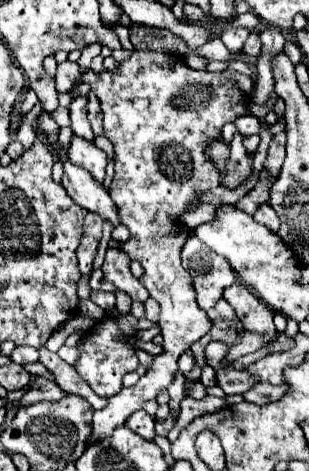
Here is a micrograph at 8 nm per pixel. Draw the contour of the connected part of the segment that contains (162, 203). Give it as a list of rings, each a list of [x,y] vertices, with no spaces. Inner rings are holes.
[[[135,50],[127,60],[119,62],[117,72],[95,74],[89,70],[83,74],[83,82],[91,84],[91,90],[99,96],[103,108],[105,136],[113,142],[115,148],[115,176],[111,184],[111,198],[119,210],[119,222],[125,224],[131,232],[129,240],[119,244],[119,248],[129,254],[131,260],[137,260],[145,274],[141,276],[143,286],[149,290],[161,306],[159,326],[163,330],[163,348],[165,352],[157,356],[151,364],[151,370],[131,388],[123,388],[119,394],[109,398],[109,404],[103,410],[93,414],[93,434],[89,444],[101,442],[113,434],[117,426],[123,426],[125,420],[141,410],[143,402],[153,400],[159,390],[167,388],[177,370],[177,360],[183,352],[191,348],[201,336],[211,330],[211,320],[207,312],[201,310],[195,302],[195,290],[191,290],[191,276],[181,266],[181,248],[191,236],[191,230],[179,224],[179,216],[189,210],[199,196],[219,186],[217,166],[211,162],[211,156],[205,154],[205,148],[211,140],[221,136],[221,128],[227,122],[235,122],[239,116],[249,116],[249,96],[237,86],[233,78],[225,78],[219,72],[211,74],[205,70],[193,70],[185,64],[183,56],[177,54],[159,54],[153,50]]]

